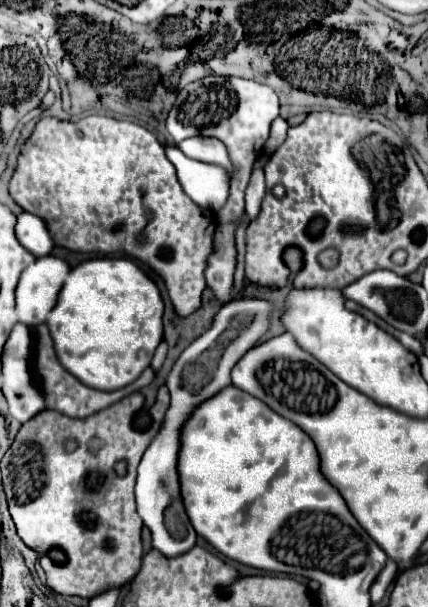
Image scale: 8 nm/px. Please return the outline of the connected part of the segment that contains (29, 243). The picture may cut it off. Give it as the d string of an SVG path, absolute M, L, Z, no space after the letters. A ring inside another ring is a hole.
M22 212L18 216L18 224L16 224L16 238L18 242L30 250L36 258L40 256L48 256L54 248L54 242L48 234L46 222L30 212Z

